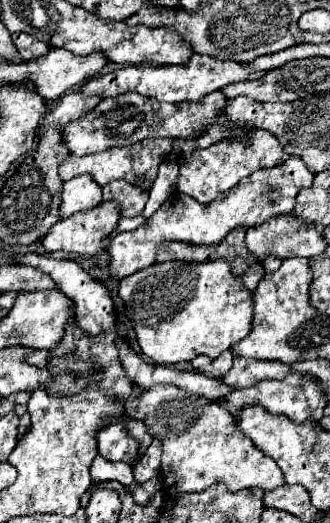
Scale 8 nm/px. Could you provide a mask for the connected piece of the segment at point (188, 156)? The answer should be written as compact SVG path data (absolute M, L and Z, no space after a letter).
M254 129L250 133L250 139L232 139L232 141L220 141L206 149L194 149L190 153L184 153L180 157L180 175L178 175L178 191L194 197L200 203L214 201L220 193L230 191L234 185L240 183L240 179L252 175L258 169L270 169L280 163L284 163L290 155L282 149L278 139L266 131L266 129Z

